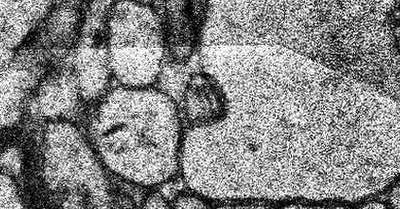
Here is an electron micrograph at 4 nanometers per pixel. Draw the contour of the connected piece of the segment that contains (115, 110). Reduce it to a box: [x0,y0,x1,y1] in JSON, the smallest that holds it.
[86,87,182,191]

